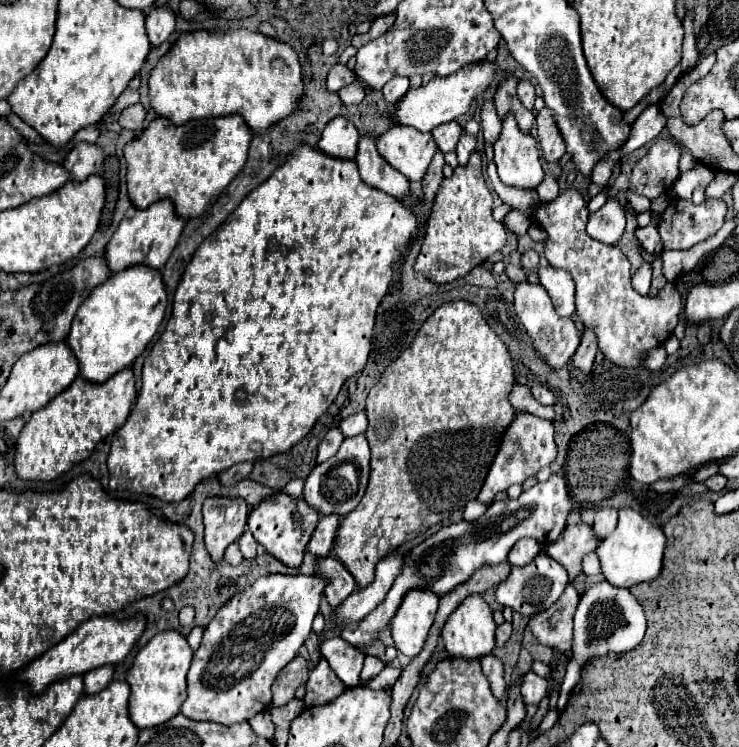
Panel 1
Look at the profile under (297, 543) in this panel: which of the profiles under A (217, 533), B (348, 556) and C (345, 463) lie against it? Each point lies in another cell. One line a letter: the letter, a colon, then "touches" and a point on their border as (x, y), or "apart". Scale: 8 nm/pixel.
A: touches (247, 518)
B: apart
C: touches (311, 505)

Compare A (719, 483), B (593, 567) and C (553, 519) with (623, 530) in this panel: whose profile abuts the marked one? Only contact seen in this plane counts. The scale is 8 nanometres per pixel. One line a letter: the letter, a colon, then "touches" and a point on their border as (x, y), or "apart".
A: apart
B: touches (598, 561)
C: apart

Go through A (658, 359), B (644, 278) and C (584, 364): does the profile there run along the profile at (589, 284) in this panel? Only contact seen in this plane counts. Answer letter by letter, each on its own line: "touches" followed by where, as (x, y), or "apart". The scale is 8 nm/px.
A: touches (647, 352)
B: touches (634, 288)
C: touches (595, 335)

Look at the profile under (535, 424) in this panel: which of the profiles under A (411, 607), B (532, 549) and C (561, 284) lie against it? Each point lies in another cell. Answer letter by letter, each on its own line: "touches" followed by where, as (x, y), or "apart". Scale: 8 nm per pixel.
A: apart
B: apart
C: apart

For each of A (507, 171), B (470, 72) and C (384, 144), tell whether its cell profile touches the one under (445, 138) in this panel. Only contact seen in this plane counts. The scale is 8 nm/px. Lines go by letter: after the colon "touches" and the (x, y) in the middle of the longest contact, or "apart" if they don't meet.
A: apart
B: touches (442, 124)
C: touches (434, 141)

